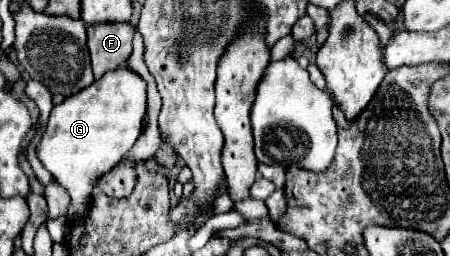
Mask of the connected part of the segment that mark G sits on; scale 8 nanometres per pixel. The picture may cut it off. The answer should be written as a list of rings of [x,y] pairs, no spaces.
[[[128,67],[106,71],[102,79],[94,81],[78,95],[66,97],[60,105],[54,105],[48,119],[48,129],[38,145],[38,159],[70,193],[72,201],[68,219],[76,219],[76,215],[86,211],[96,177],[118,165],[126,151],[134,145],[142,131],[144,115],[146,81]]]

